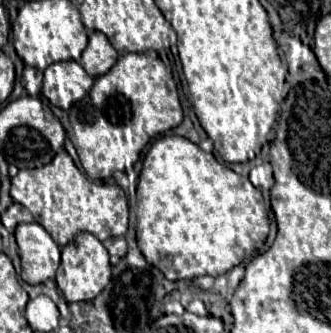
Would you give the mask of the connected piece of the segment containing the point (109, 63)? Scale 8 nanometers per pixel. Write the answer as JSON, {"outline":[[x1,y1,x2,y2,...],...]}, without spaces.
{"outline":[[93,33,89,37,89,45,83,51,83,57,79,63,91,77,99,77,99,75,105,75,115,65,117,57,119,53,111,47,107,37,103,33]]}

